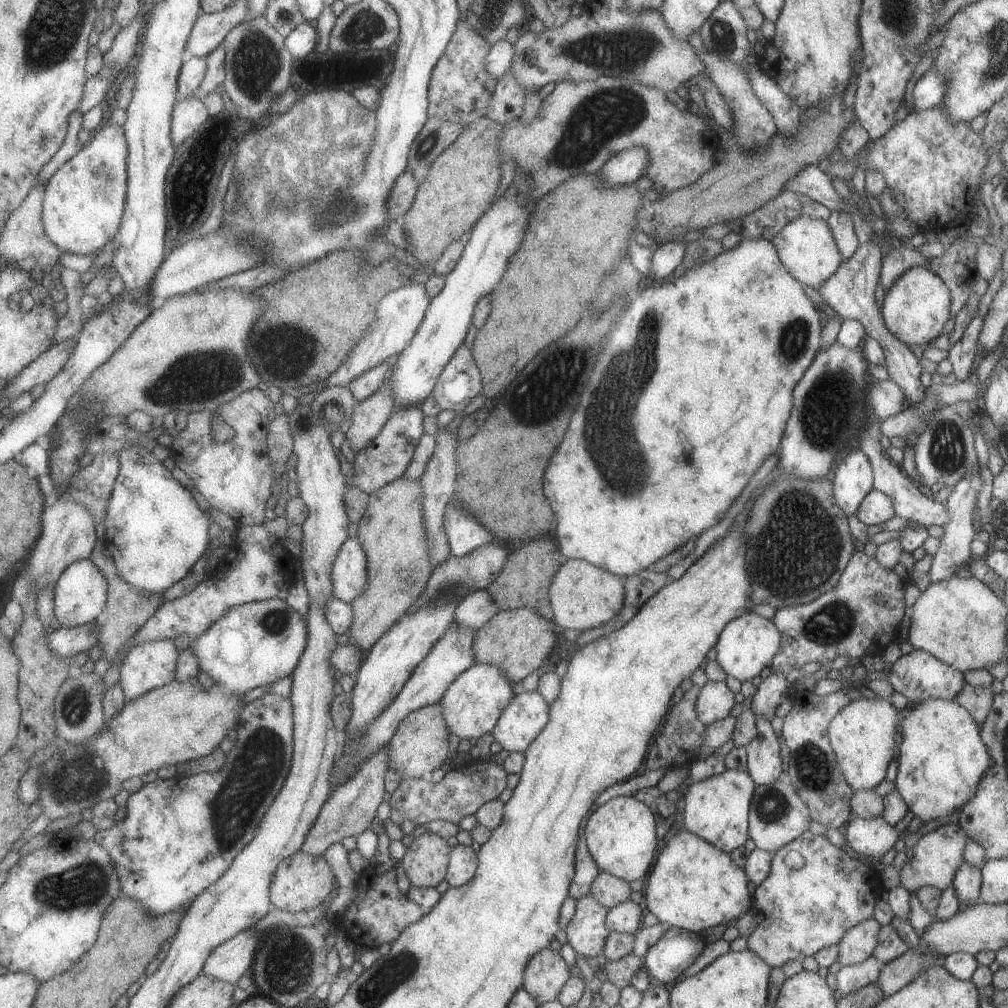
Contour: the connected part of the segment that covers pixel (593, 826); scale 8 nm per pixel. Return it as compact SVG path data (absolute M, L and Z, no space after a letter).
M635 796L612 797L603 803L586 824L587 847L601 871L626 882L644 879L656 858L658 837L656 818L646 804Z

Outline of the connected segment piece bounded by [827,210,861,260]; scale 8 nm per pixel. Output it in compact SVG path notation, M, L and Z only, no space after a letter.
M844 210L832 211L832 216L827 220L832 230L842 260L848 260L854 256L861 243L855 233L854 221L850 212Z

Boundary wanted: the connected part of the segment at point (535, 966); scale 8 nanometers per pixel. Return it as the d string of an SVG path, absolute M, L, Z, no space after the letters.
M552 947L532 958L526 971L525 987L541 1005L560 999L564 988L572 978L566 958Z

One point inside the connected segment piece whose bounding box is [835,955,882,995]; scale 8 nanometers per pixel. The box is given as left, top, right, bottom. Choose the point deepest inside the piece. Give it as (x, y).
(851, 978)

